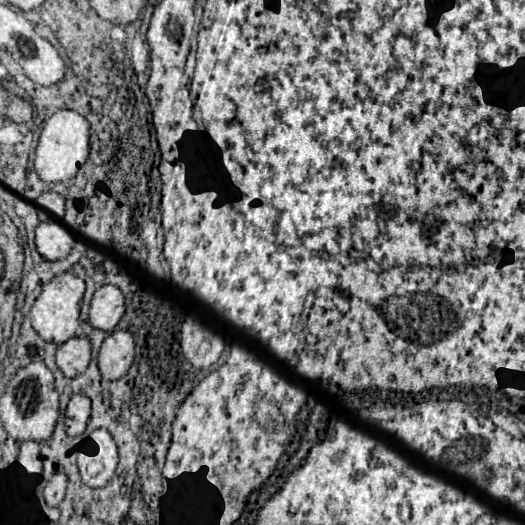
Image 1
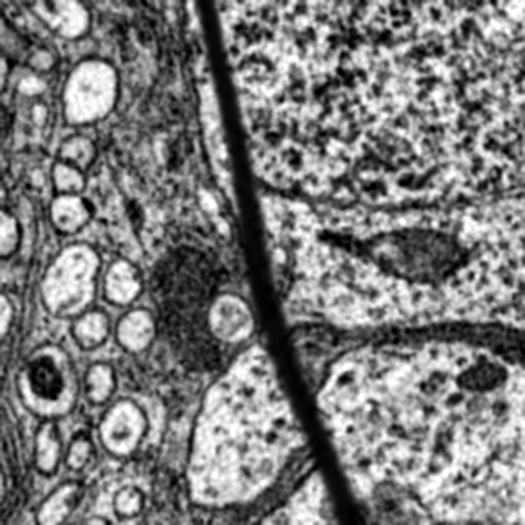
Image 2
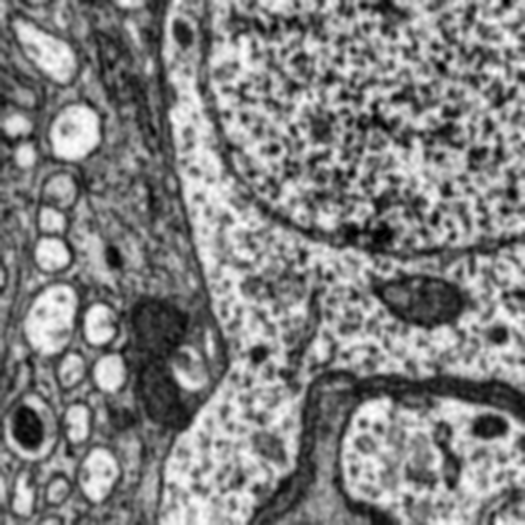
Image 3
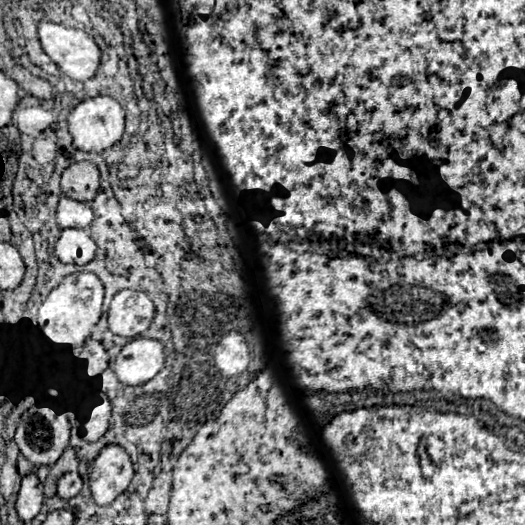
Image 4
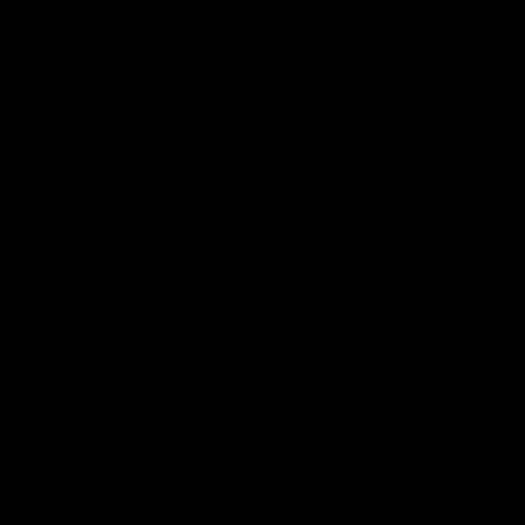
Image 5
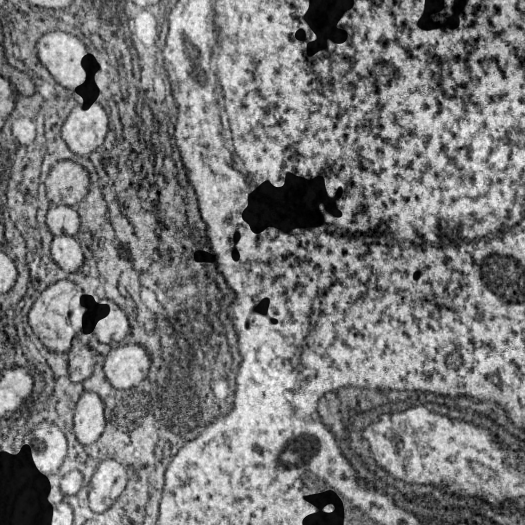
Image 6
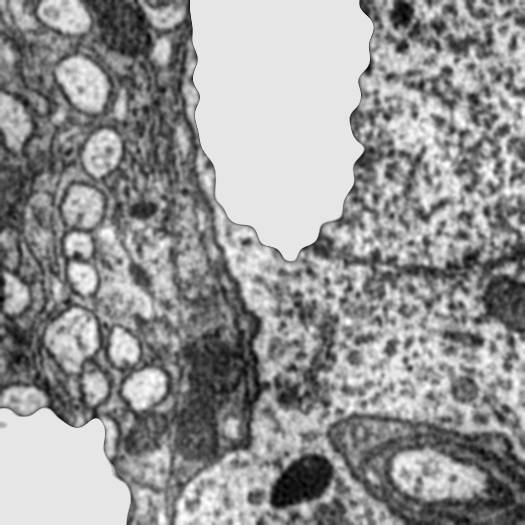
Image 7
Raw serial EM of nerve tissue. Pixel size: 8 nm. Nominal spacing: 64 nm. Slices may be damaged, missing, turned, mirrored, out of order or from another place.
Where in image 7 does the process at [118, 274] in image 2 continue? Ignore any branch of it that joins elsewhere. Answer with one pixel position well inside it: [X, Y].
[124, 350]

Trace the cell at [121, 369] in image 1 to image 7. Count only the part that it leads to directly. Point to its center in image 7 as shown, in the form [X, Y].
[148, 387]

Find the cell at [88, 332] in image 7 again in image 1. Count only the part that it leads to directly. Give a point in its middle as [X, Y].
[56, 317]

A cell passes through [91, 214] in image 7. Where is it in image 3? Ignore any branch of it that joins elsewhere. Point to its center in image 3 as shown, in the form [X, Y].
[61, 190]

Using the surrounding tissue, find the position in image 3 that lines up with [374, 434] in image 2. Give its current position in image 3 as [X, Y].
[388, 479]

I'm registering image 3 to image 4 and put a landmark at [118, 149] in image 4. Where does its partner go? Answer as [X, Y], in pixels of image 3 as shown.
[98, 156]

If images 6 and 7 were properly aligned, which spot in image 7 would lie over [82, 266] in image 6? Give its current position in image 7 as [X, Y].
[93, 291]

